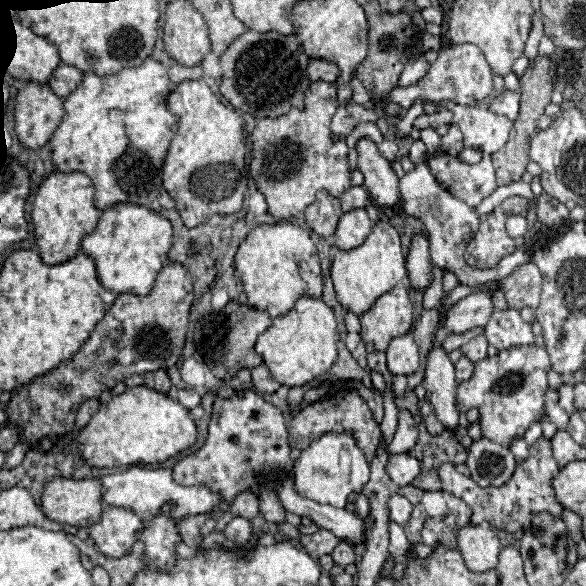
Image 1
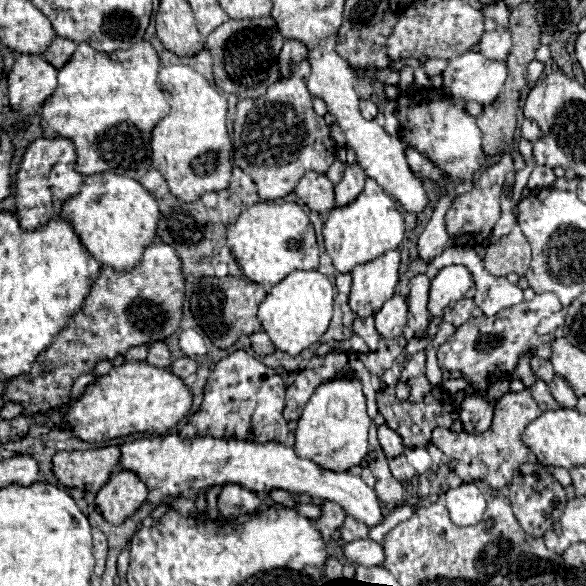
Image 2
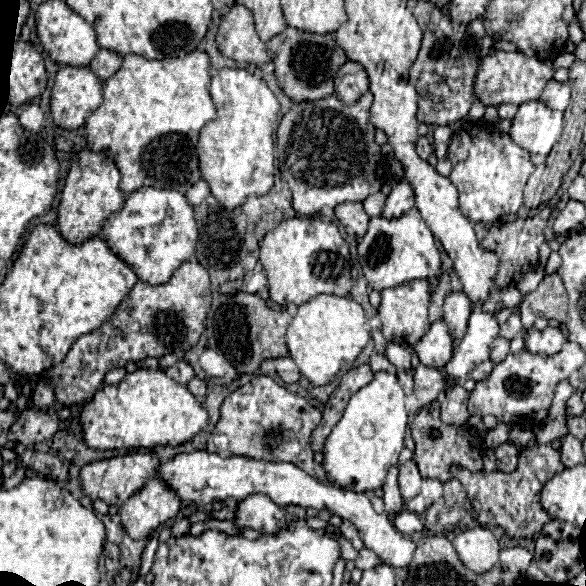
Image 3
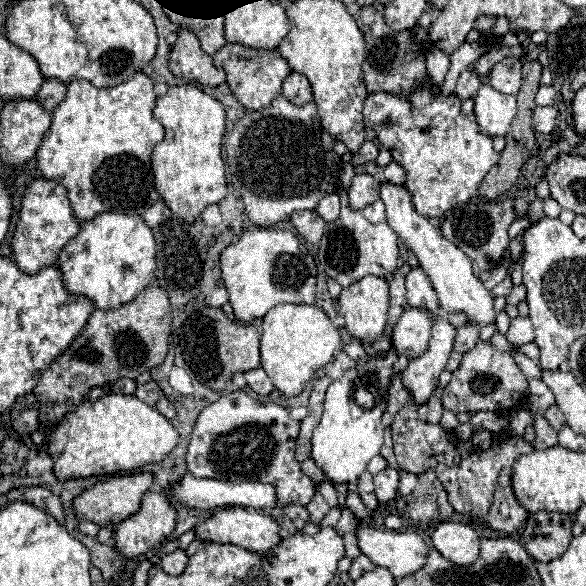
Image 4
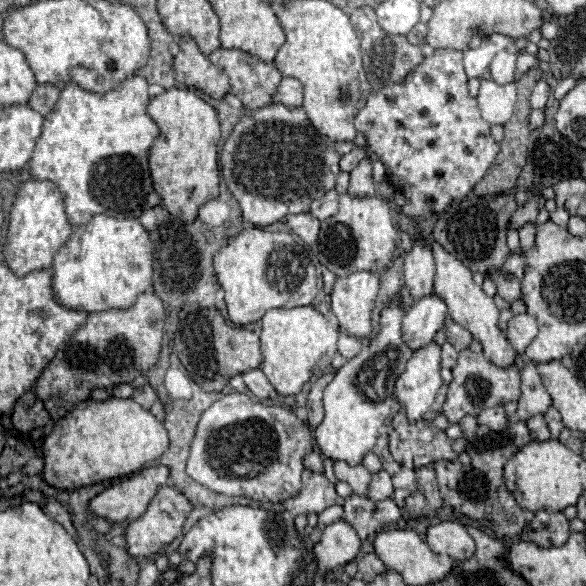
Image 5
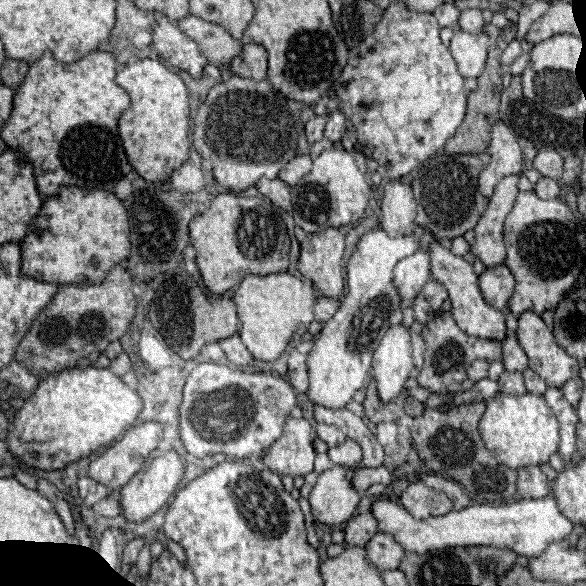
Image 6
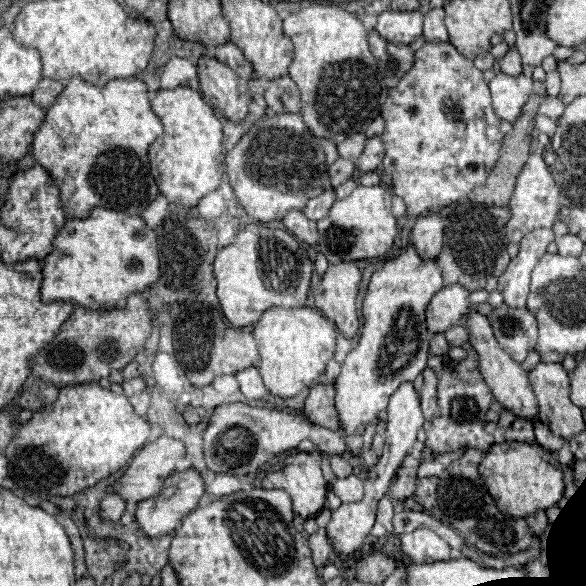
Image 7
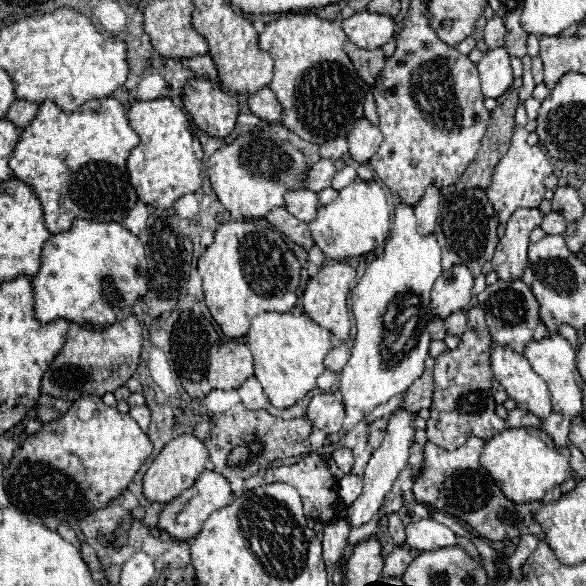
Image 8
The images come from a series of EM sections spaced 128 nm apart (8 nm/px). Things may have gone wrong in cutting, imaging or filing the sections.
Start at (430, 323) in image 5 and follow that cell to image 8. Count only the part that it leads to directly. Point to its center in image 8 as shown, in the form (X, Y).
(452, 291)

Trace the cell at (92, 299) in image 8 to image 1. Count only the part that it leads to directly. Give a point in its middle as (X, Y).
(131, 244)

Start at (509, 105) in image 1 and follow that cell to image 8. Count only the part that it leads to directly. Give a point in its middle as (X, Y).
(494, 30)

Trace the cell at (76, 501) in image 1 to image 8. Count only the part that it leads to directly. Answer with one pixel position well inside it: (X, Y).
(177, 466)

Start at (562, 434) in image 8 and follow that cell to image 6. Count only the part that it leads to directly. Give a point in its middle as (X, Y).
(537, 386)

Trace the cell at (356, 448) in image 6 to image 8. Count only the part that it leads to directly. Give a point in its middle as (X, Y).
(350, 487)

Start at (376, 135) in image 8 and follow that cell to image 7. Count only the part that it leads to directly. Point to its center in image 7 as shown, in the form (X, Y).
(374, 152)

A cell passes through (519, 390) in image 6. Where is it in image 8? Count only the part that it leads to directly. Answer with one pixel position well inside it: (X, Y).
(519, 417)

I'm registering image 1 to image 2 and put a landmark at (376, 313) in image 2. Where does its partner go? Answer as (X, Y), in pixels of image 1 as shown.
(386, 346)

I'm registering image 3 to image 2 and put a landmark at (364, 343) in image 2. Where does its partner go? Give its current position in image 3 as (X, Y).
(402, 374)

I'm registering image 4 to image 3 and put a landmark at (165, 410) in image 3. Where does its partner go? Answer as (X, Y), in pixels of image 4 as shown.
(142, 430)

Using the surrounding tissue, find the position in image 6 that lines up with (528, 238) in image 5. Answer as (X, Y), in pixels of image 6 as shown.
(505, 198)

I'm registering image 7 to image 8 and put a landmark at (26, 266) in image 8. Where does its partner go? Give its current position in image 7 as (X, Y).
(32, 253)

